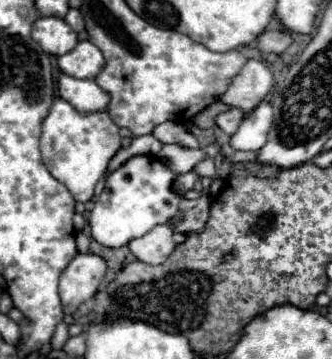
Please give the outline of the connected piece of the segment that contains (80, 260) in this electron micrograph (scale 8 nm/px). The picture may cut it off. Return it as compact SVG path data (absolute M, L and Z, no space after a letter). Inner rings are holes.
M77 255L59 279L59 297L63 311L73 315L81 303L89 301L99 291L105 271L107 263L99 255Z

